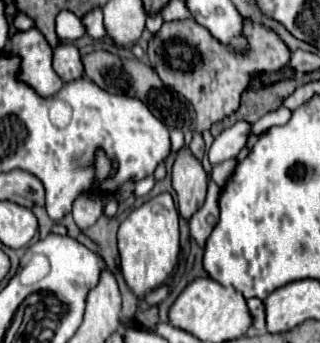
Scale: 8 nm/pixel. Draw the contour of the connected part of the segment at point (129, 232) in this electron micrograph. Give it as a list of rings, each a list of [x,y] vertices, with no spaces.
[[[160,193],[134,209],[118,229],[118,249],[120,249],[120,269],[130,291],[144,299],[148,293],[158,289],[174,271],[178,251],[180,251],[180,231],[178,231],[178,211],[174,207],[170,193]]]

